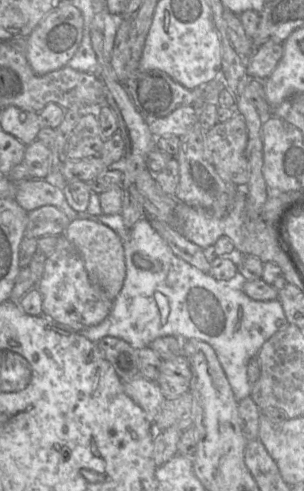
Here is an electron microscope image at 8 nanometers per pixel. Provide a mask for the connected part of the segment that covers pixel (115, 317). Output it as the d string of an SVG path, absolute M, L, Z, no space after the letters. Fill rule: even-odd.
M121 213L92 215L85 219L105 224L121 238L126 275L109 315L100 324L79 333L95 343L107 336L120 338L135 349L148 347L154 339L163 336L206 342L214 349L235 399L239 402L249 397L252 391L247 376L250 359L257 357L262 345L288 325L281 303L278 300L254 300L243 292L238 281L218 281L179 258L151 226L148 218L140 219L132 228L125 226ZM135 254L159 261L161 270L151 272L138 268L133 261Z

